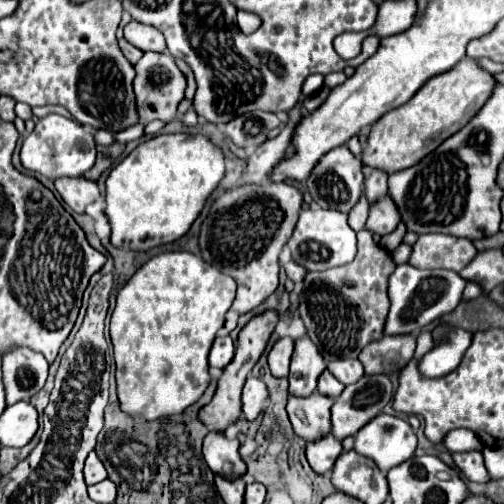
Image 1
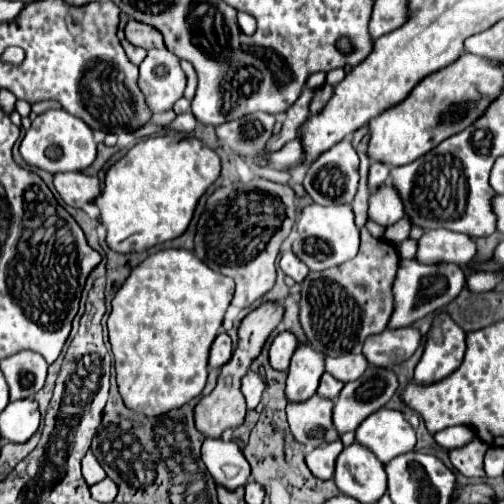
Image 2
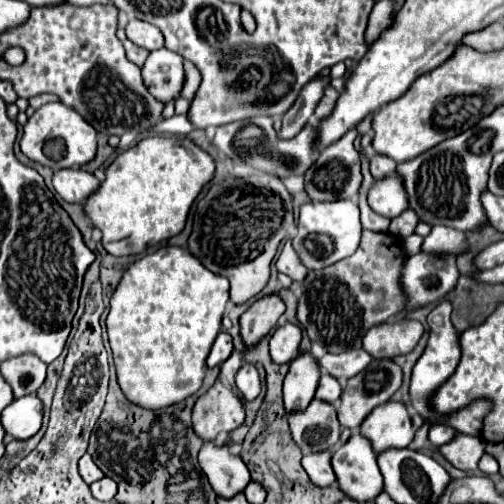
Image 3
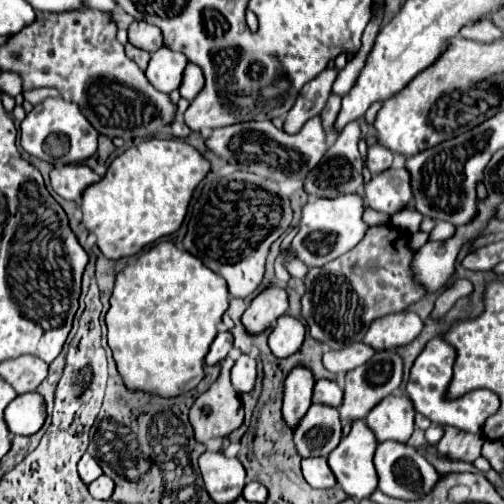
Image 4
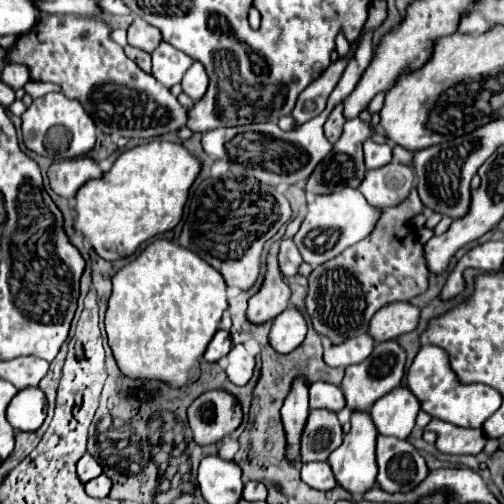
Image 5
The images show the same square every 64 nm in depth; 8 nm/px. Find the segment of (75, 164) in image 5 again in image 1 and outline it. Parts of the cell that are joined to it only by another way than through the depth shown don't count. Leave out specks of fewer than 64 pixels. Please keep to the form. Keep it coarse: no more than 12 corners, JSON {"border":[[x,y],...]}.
{"border":[[86,178],[54,180],[62,200],[78,214],[100,196]]}

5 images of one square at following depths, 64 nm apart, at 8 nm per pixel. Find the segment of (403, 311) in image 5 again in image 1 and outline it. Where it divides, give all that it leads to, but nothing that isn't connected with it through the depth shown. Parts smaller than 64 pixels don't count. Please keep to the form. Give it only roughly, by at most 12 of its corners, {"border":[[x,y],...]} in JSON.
{"border":[[382,336],[358,360],[364,374],[392,374],[414,356],[416,336]]}

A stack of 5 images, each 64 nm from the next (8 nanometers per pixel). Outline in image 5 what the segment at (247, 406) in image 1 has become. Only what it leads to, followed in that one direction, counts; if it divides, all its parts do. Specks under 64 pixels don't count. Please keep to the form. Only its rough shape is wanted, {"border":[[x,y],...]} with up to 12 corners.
{"border":[[242,344],[230,350],[228,380],[246,386],[254,372],[254,356]]}

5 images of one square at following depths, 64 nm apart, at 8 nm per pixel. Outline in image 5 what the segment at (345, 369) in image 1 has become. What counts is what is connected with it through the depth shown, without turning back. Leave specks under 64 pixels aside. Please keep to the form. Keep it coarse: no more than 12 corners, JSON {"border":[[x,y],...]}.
{"border":[[364,334],[324,350],[330,368],[360,364],[374,350]]}

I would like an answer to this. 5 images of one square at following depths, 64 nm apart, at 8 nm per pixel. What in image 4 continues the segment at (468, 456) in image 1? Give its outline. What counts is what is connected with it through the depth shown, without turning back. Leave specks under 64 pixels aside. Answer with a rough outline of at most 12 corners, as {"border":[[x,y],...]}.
{"border":[[444,428],[438,452],[450,460],[474,462],[484,444],[482,434]]}

